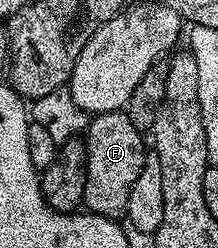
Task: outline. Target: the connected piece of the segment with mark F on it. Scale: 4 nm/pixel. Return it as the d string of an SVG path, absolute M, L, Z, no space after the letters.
M122 109L95 114L88 121L85 129L87 174L83 206L90 213L116 220L122 219L126 215L129 188L133 188L133 180L137 180L137 176L141 176L141 168L149 153L148 143L146 146L143 138L145 138L144 131L137 129L133 120L129 120L129 116Z

